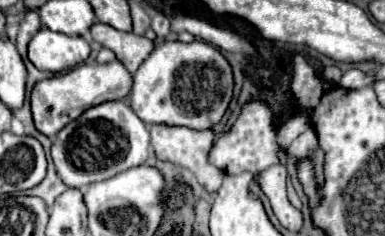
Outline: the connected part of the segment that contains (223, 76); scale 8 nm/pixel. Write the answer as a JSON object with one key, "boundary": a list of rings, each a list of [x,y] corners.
{"boundary":[[[166,41],[156,45],[150,57],[134,73],[130,107],[144,123],[180,125],[188,129],[212,129],[228,111],[234,91],[232,65],[204,41]]]}

